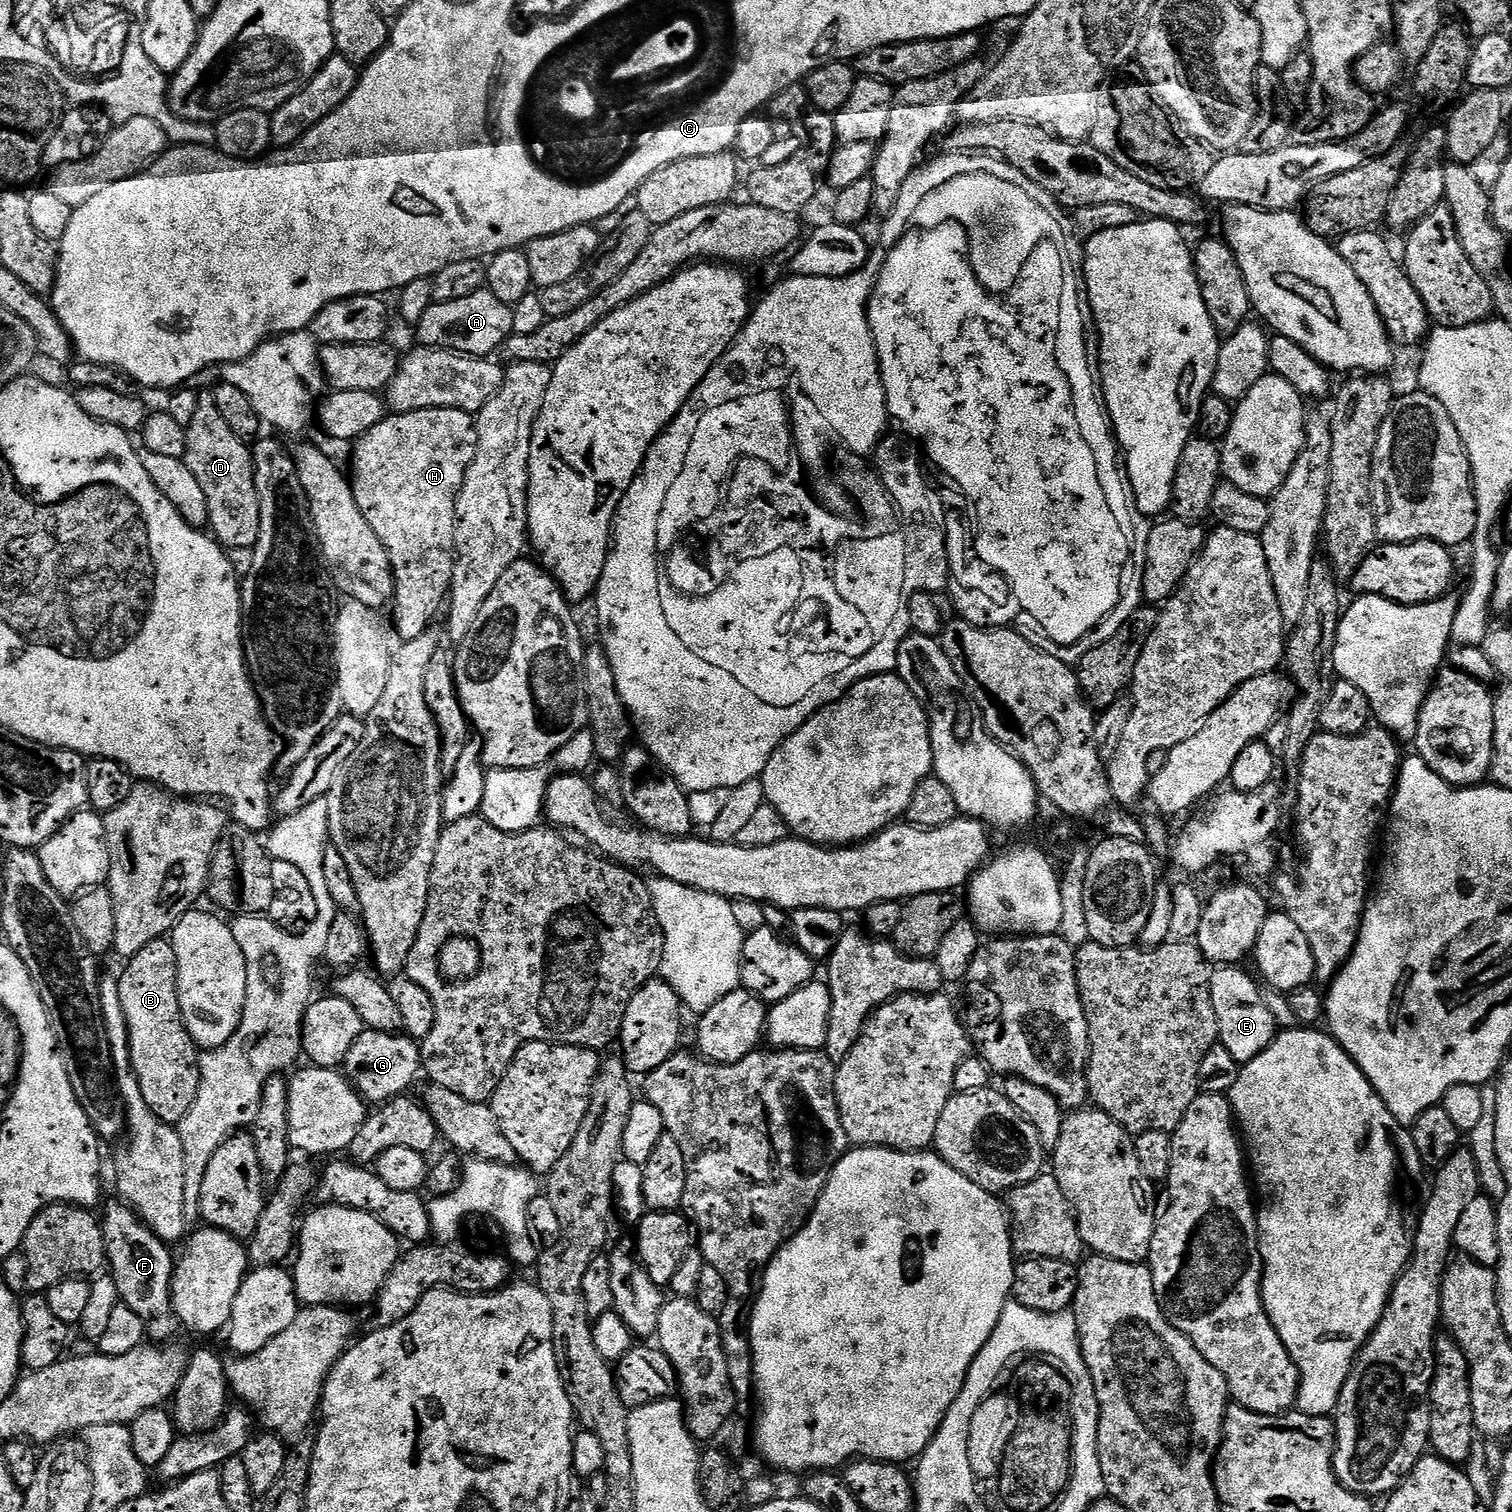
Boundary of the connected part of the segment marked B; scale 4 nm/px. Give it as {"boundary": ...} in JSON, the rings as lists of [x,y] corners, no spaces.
{"boundary":[[[171,939],[150,942],[150,946],[138,950],[138,954],[131,956],[125,964],[128,965],[125,966],[124,973],[118,976],[118,994],[122,1002],[122,1014],[128,1027],[132,1073],[138,1078],[138,1086],[146,1106],[163,1124],[176,1126],[182,1118],[186,1118],[186,1110],[194,1106],[194,1098],[200,1085],[200,1065],[198,1049],[193,1044],[180,1013],[176,993],[176,955],[172,949]]]}

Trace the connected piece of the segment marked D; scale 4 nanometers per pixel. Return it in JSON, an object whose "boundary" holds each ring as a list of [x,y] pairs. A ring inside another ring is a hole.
{"boundary":[[[211,391],[199,393],[198,408],[194,419],[186,429],[186,450],[183,454],[184,465],[198,478],[202,494],[206,494],[208,507],[207,527],[217,544],[225,550],[244,548],[250,550],[258,542],[260,529],[260,507],[258,490],[254,490],[254,470],[249,445],[240,439],[218,414]]]}

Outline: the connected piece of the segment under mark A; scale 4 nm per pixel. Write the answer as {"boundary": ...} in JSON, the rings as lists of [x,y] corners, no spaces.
{"boundary":[[[481,290],[466,298],[458,298],[458,302],[434,302],[415,324],[414,332],[423,347],[443,348],[462,356],[488,358],[499,353],[502,342],[506,342],[506,338],[512,335],[513,326],[511,307],[498,302],[498,298],[494,298],[494,294],[487,290]]]}

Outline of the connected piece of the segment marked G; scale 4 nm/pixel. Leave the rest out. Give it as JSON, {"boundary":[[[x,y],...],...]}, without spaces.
{"boundary":[[[366,1030],[356,1039],[354,1046],[350,1046],[342,1072],[357,1096],[369,1105],[379,1106],[405,1095],[409,1091],[407,1088],[415,1082],[416,1075],[421,1075],[420,1044],[403,1034]]]}

